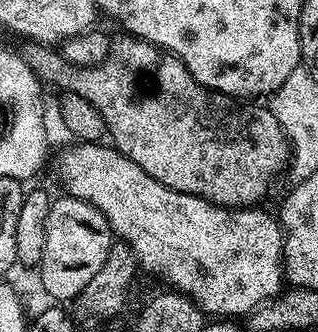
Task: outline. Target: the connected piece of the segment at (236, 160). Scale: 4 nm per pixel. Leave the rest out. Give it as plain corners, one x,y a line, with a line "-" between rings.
121,33
118,39
112,40
109,56
98,67
72,66
60,53
45,45
33,45
28,49
29,64
41,78
42,84
54,83
57,87
65,87
61,89
68,89
72,94
91,101
91,105
103,113
112,146
135,161
143,173
167,185
167,189
206,199
220,207
252,207
260,204
273,178
284,167
286,170
290,162
289,142
268,106
252,107
252,102
231,101
230,96
209,90
195,81
183,61
145,39

